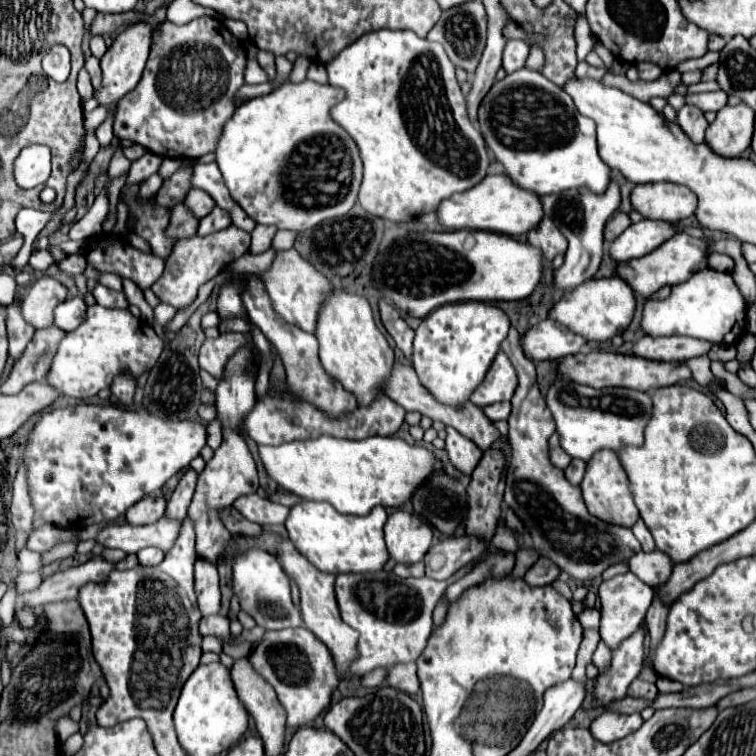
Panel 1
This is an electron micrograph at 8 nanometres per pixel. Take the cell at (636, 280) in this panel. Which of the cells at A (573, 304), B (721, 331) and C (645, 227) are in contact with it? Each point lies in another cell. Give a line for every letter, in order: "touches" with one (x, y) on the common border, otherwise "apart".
A: touches (627, 282)
B: touches (690, 276)
C: touches (647, 253)

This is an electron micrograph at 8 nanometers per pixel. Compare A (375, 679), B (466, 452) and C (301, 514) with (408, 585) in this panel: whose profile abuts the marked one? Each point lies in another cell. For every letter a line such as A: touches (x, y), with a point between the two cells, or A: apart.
A: touches (374, 669)
B: apart
C: touches (359, 573)

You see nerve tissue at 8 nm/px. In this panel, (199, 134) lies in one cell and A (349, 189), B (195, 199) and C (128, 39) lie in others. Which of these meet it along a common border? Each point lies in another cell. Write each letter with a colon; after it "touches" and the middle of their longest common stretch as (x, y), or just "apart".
A: touches (222, 129)
B: apart
C: touches (143, 70)

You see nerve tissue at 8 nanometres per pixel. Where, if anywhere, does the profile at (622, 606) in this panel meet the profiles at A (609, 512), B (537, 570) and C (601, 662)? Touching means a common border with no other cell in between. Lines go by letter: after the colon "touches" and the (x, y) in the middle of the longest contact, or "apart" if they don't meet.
A: apart
B: apart
C: touches (605, 642)

